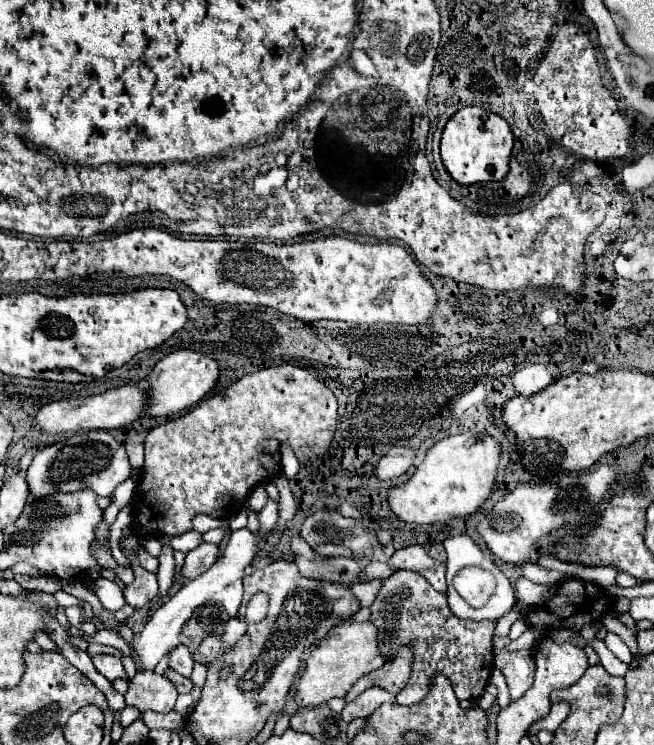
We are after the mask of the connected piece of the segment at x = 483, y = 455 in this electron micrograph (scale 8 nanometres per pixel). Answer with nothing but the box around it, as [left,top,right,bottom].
[388,432,502,524]

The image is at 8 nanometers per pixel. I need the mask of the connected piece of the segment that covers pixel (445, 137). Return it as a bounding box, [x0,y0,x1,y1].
[440,106,514,184]

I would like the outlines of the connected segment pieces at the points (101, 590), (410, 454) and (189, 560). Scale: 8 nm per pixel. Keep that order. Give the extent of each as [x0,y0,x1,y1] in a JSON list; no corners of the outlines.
[[93,577,126,612],[376,448,416,480],[182,542,220,580]]

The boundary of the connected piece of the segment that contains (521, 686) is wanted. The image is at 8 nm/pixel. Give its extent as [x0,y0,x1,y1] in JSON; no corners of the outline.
[494,648,534,700]

